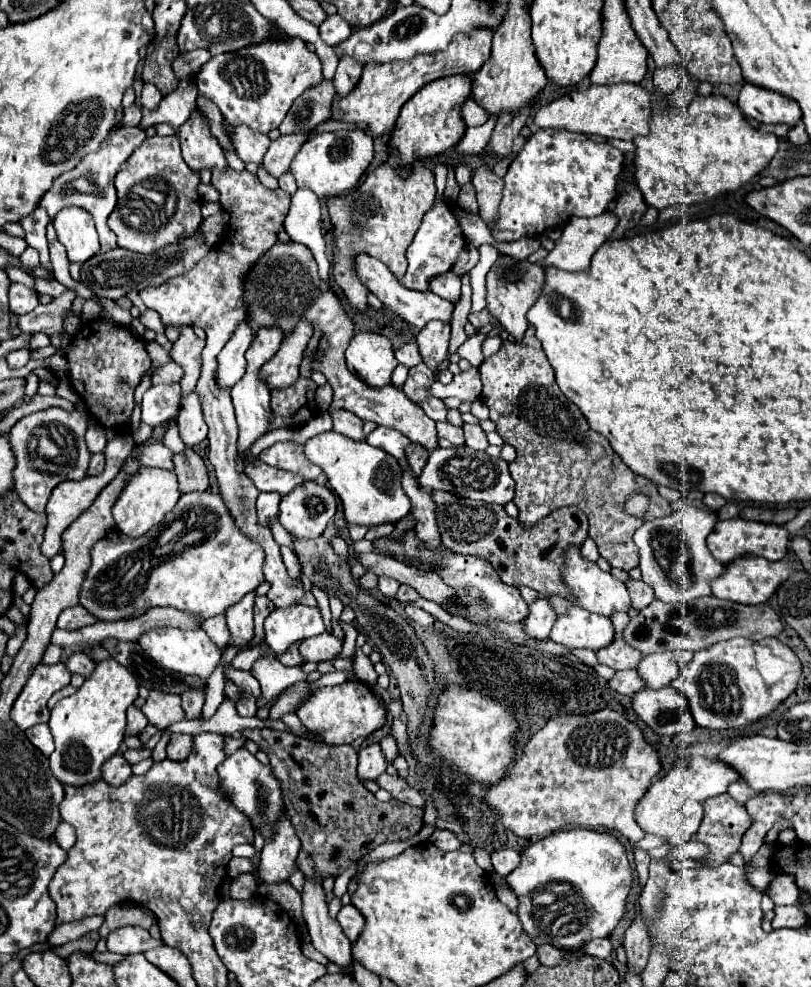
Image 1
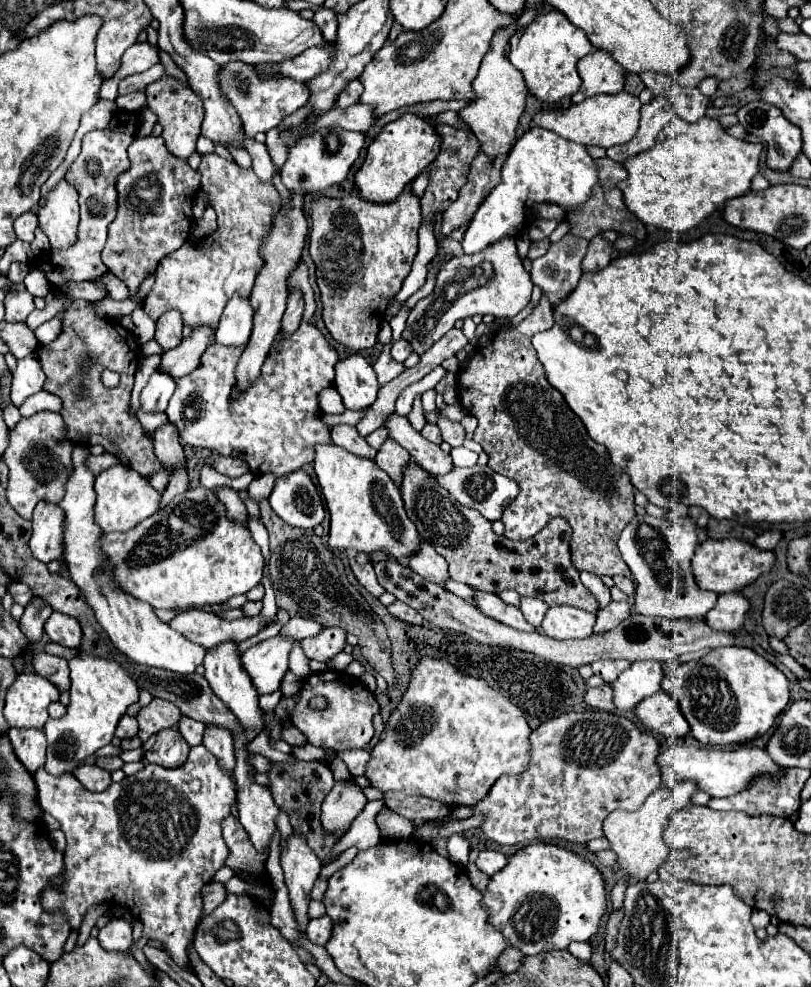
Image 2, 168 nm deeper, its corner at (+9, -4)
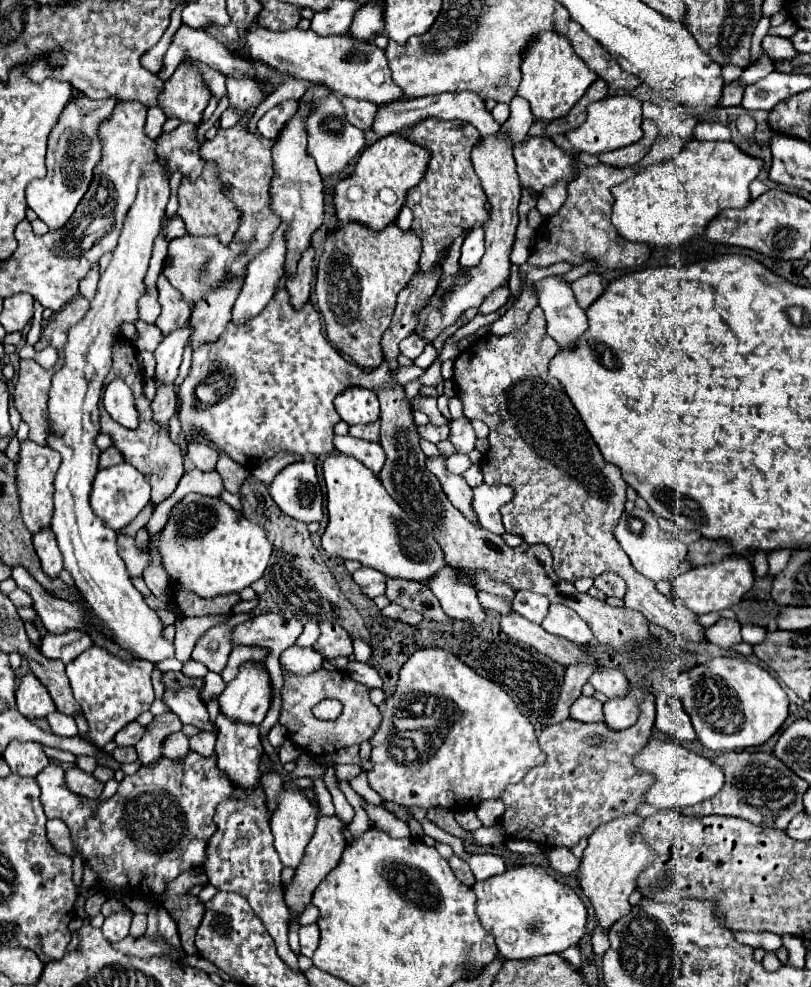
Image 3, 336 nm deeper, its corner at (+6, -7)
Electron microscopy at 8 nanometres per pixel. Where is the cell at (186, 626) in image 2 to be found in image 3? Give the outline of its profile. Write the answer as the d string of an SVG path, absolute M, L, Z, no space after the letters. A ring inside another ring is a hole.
M269 612L269 614L259 614L259 616L253 616L251 620L247 620L247 622L243 622L243 624L237 624L237 626L231 630L231 634L229 634L229 638L231 638L231 644L233 644L233 646L253 646L253 644L259 644L259 646L265 646L265 648L269 648L269 650L271 650L271 654L266 658L265 663L273 683L274 697L265 719L259 726L259 730L263 749L269 754L276 767L280 767L282 764L279 760L277 750L271 746L267 736L270 729L278 722L282 704L281 689L283 687L284 679L278 659L279 654L281 654L285 648L289 648L289 646L293 646L293 644L295 644L295 640L297 640L297 636L301 634L301 630L303 630L303 624L301 624L299 620L287 620L287 618L283 618L281 614L273 614L273 612Z

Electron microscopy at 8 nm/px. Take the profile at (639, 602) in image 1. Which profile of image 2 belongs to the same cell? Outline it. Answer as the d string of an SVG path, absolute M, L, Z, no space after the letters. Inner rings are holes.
M612 601L608 607L600 609L598 611L598 621L594 625L594 633L606 633L606 631L612 631L616 625L620 625L630 613L630 603L628 601Z

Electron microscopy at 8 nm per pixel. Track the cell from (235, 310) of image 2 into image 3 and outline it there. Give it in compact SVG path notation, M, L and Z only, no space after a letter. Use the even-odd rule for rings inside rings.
M277 228L271 246L261 252L247 268L239 298L233 306L233 324L245 326L267 306L267 302L273 298L273 280L281 276L283 260L285 244L281 244L281 228Z

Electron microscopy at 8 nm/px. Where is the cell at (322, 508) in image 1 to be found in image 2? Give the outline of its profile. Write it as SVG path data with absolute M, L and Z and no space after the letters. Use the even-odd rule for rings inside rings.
M304 469L278 477L268 501L274 513L292 527L314 529L324 519L324 505L316 485Z

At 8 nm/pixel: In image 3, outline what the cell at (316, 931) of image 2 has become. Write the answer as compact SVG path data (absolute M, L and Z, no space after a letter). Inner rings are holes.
M311 924L311 926L301 926L299 930L300 953L311 958L319 946L319 926Z

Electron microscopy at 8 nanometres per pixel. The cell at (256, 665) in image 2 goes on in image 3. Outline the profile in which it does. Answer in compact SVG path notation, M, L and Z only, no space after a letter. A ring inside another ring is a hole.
M247 660L239 666L235 680L219 696L221 712L233 720L259 726L271 706L271 676L261 664Z

